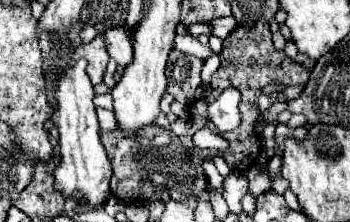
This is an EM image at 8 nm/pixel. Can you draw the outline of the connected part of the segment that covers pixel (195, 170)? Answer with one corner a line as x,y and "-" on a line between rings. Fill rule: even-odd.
156,124
148,126
148,130
144,130
144,134
138,134
138,138
124,136
122,130
102,132
100,138
104,142
104,148
108,152
108,160
112,164
112,172
114,172
112,180
110,180
110,190
122,202
136,202
140,198
138,186
140,186
142,178
150,178
160,188
178,190
184,198
196,196
196,194
204,192
208,186
208,178
202,168
204,160
206,158
212,160
218,154
212,150
196,148
192,142
192,134
178,138
174,132
164,130

